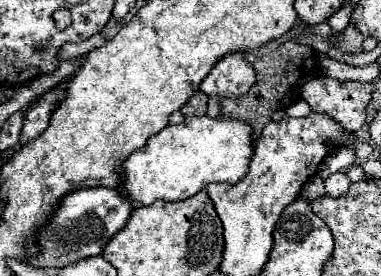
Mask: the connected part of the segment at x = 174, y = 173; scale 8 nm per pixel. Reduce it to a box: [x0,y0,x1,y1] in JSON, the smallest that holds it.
[118,117,252,207]

